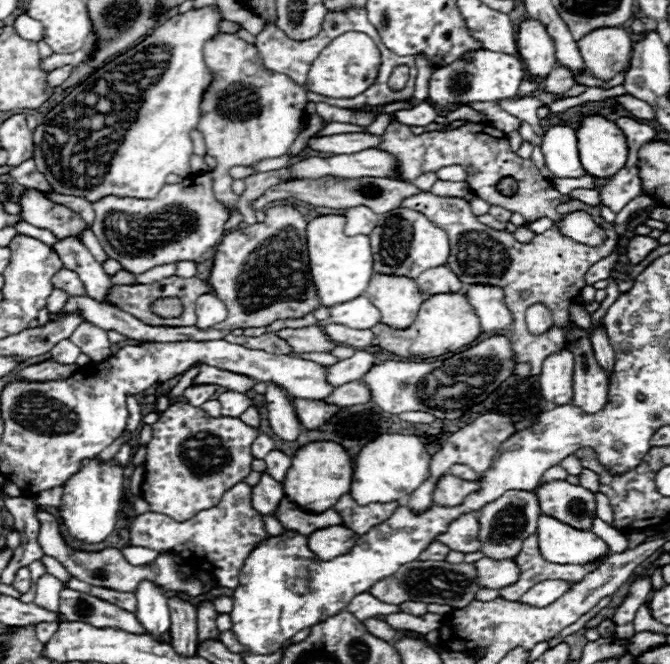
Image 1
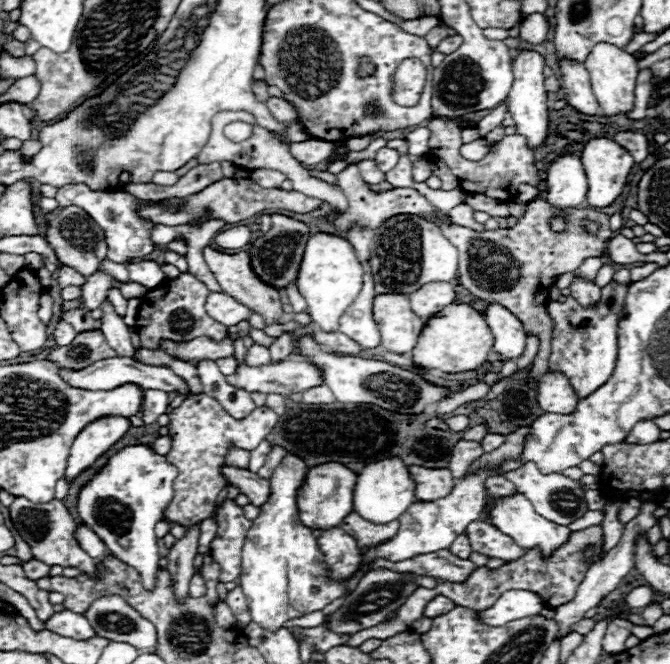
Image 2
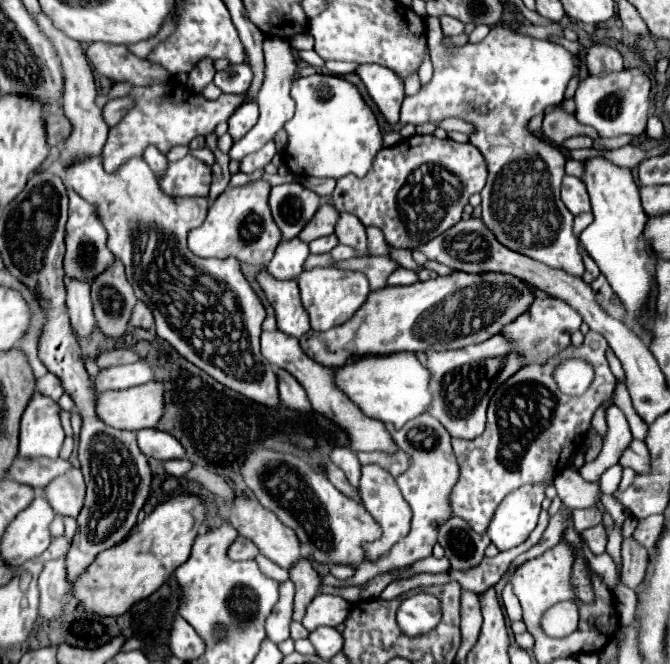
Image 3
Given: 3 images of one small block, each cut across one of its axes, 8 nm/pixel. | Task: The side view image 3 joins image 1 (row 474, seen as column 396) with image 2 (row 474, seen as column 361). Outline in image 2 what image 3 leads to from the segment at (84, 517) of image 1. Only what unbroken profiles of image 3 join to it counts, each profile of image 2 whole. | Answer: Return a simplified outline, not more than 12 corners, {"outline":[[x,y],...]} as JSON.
{"outline":[[122,416],[94,420],[76,436],[64,474],[72,482],[128,432]]}

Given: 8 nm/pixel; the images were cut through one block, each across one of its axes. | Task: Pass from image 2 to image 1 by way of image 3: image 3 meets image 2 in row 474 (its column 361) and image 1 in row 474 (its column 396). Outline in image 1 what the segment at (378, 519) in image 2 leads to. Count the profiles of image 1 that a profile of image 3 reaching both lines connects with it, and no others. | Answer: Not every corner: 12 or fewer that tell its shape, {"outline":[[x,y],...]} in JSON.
{"outline":[[380,434],[356,458],[352,498],[404,500],[428,478],[410,434]]}

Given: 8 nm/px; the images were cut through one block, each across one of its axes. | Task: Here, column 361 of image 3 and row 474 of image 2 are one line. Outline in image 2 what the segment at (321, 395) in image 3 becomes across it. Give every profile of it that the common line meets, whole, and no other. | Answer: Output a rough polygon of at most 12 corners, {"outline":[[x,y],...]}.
{"outline":[[410,466],[416,498],[432,502],[454,488],[446,468]]}

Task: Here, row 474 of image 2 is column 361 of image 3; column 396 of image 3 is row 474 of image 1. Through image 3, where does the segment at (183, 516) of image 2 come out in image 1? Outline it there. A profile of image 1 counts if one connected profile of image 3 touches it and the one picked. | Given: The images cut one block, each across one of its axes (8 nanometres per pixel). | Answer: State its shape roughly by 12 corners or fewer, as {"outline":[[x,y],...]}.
{"outline":[[188,402],[152,424],[140,496],[176,522],[250,474],[258,428]]}

